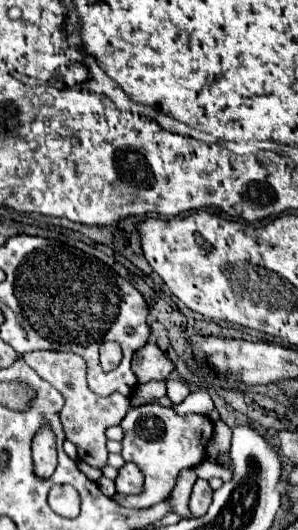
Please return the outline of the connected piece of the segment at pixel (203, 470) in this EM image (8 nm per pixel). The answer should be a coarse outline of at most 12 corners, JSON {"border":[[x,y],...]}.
{"border":[[202,460],[194,467],[197,476],[210,480],[232,479],[230,469],[218,466],[210,460]]}

